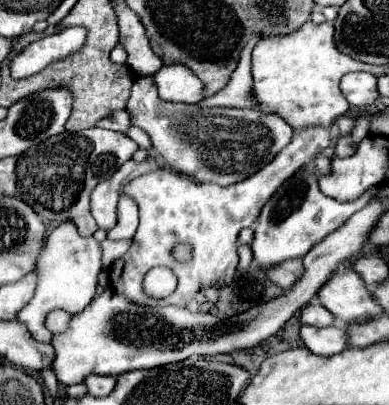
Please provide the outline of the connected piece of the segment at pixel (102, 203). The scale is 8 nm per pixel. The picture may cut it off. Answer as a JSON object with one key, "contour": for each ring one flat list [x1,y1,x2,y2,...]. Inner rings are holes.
{"contour":[[147,157,145,161,127,161,111,179,99,183,91,193,91,213,101,229,113,229,117,225,117,201,119,189,129,183,129,177,137,177,149,171,163,169,163,163,157,157]]}

